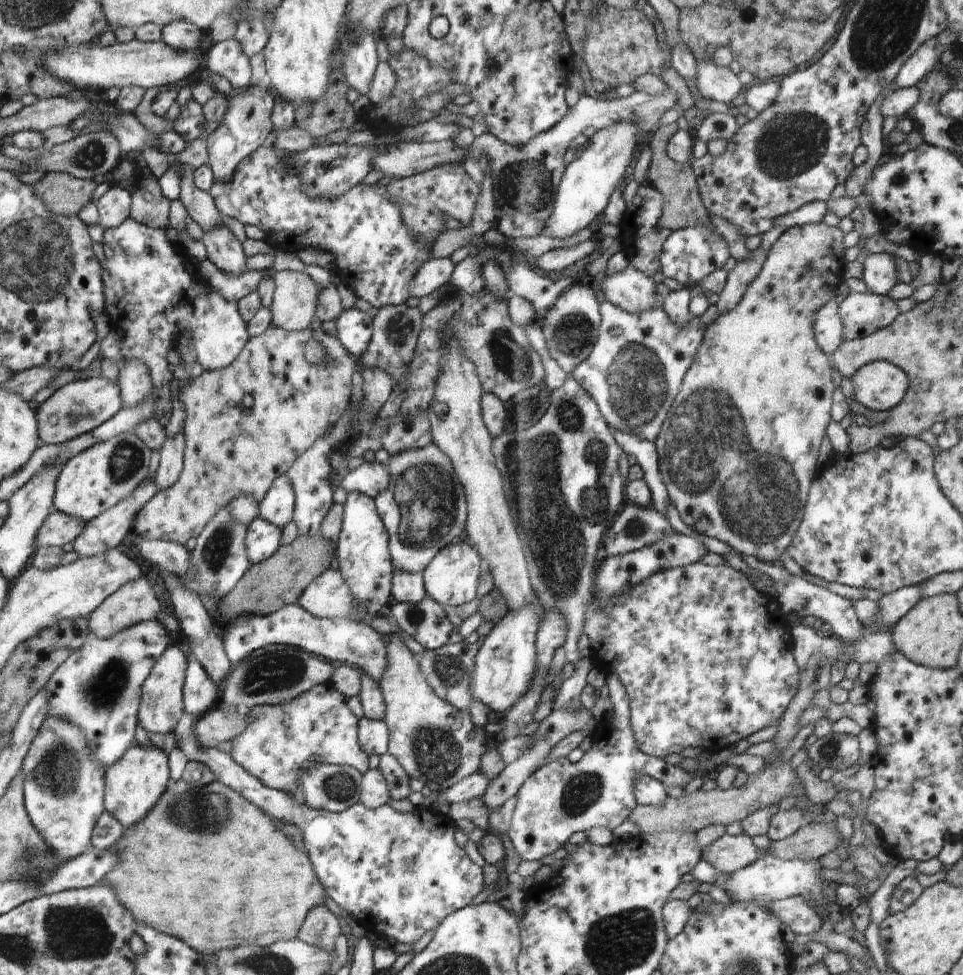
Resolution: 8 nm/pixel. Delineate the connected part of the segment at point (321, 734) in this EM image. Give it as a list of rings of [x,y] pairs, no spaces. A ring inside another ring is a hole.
[[[330,683],[316,685],[302,693],[300,697],[283,705],[256,705],[249,710],[251,718],[244,732],[234,737],[232,750],[228,753],[231,759],[242,766],[247,773],[260,779],[271,789],[290,792],[295,787],[295,778],[306,760],[330,765],[348,765],[362,774],[368,772],[369,755],[361,749],[357,739],[357,719],[348,708],[347,696],[338,692]]]

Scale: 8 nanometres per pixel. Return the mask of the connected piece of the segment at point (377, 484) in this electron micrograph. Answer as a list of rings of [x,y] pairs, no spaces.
[[[363,463],[342,480],[347,493],[356,491],[373,499],[384,493],[390,486],[391,474],[384,463]]]

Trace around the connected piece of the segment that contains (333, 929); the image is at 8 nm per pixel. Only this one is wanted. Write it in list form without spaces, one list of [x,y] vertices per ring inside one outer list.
[[[316,905],[310,910],[308,917],[305,918],[305,922],[301,926],[297,938],[302,939],[305,943],[309,943],[310,945],[322,947],[326,952],[334,952],[336,936],[342,934],[338,919],[338,916],[334,915],[326,905]]]

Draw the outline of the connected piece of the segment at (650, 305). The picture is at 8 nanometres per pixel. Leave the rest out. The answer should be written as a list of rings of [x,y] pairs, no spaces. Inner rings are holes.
[[[630,264],[624,272],[611,277],[606,276],[603,281],[597,287],[604,292],[606,301],[625,311],[640,314],[662,307],[662,300],[656,294],[652,277],[647,277]]]

